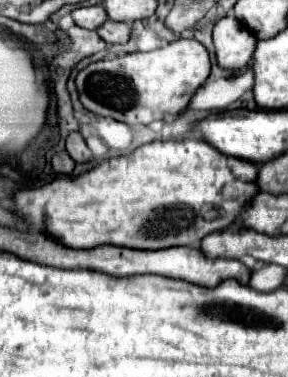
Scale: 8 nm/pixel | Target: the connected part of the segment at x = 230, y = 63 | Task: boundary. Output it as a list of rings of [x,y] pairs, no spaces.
[[[223,17],[213,27],[213,45],[217,65],[227,71],[247,67],[255,51],[255,35],[235,17]]]

